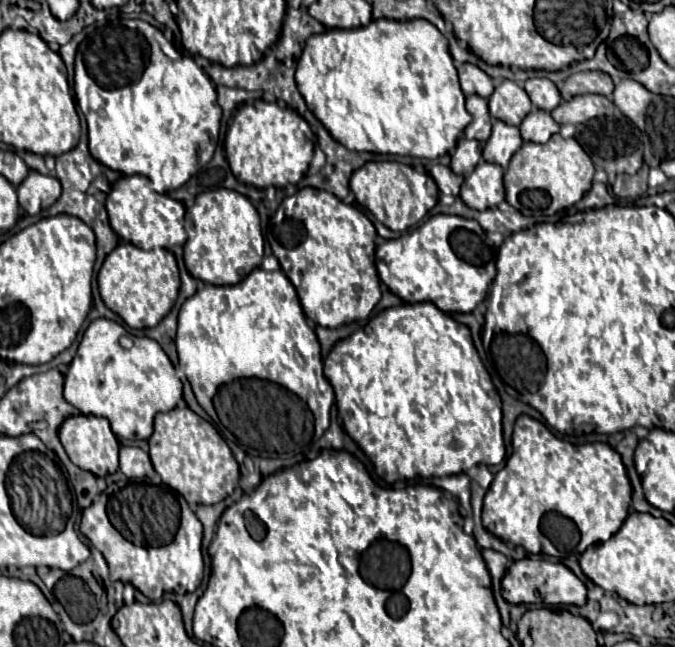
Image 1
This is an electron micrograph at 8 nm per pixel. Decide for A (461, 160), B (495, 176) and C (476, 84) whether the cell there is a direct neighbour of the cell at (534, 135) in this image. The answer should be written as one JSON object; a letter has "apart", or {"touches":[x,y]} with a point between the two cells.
{"A":"apart","B":"apart","C":"apart"}

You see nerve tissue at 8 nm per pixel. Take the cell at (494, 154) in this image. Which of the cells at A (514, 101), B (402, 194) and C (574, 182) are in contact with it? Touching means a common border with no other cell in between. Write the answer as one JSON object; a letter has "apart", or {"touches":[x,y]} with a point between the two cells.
{"A":{"touches":[505,122]},"B":"apart","C":{"touches":[513,155]}}

